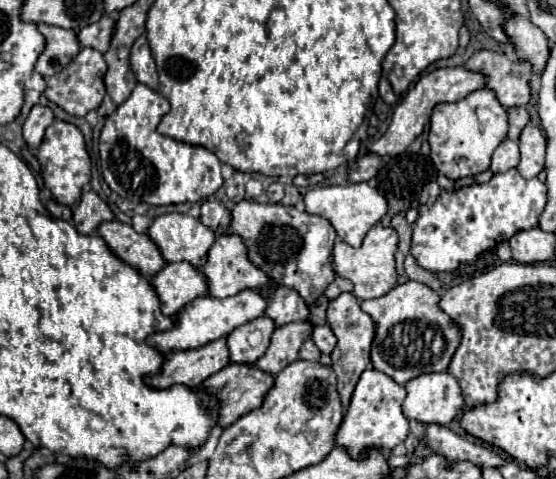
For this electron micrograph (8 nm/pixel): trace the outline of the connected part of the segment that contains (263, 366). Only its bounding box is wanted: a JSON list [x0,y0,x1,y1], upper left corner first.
[254,322,312,376]

